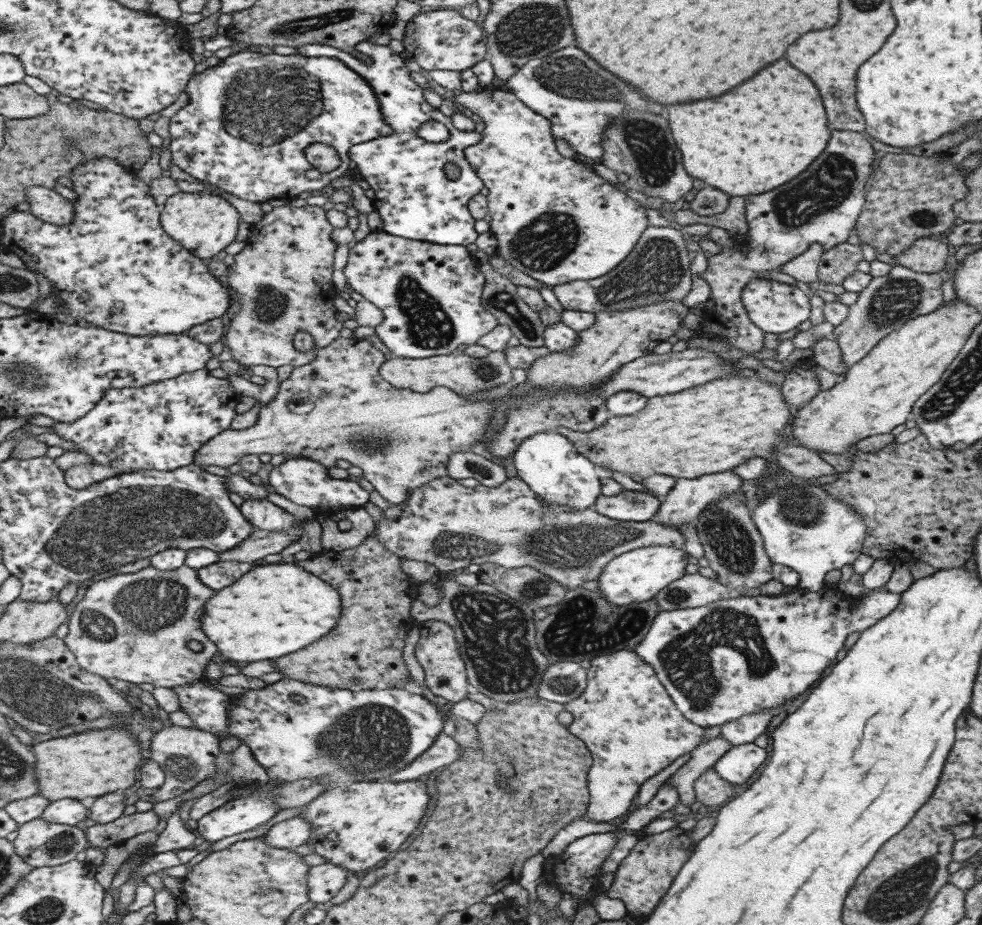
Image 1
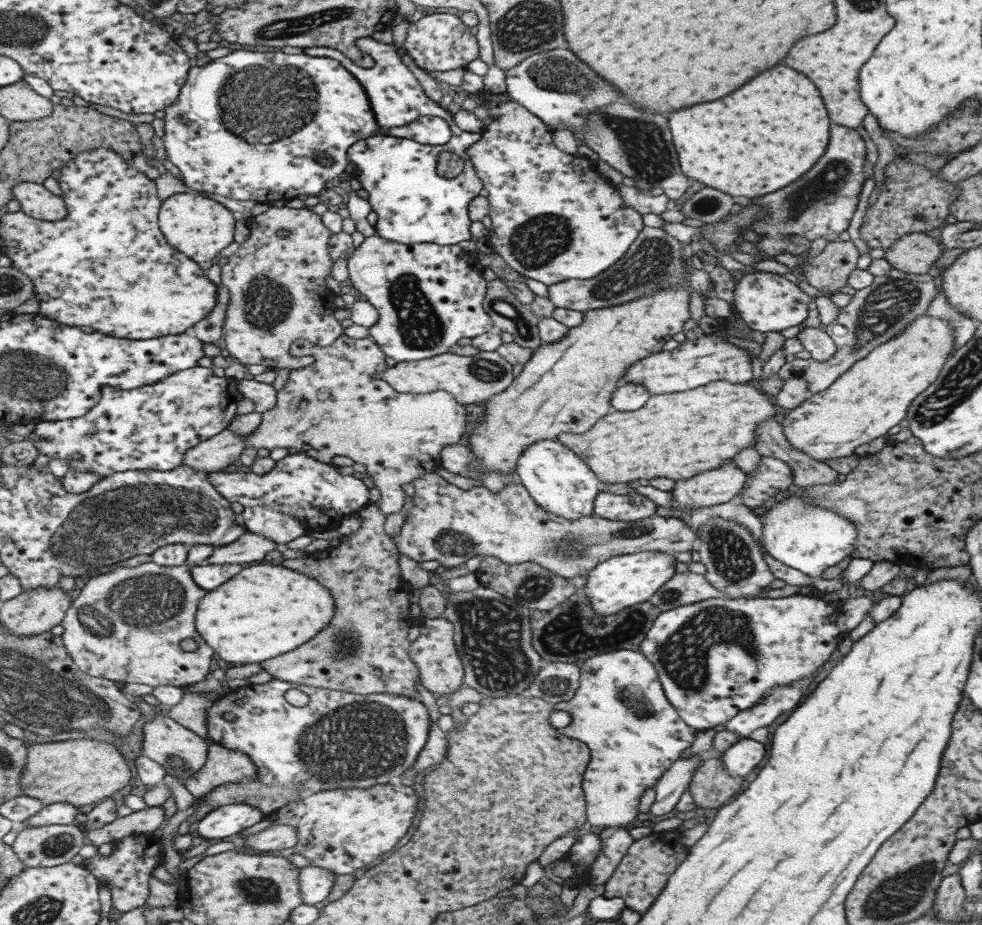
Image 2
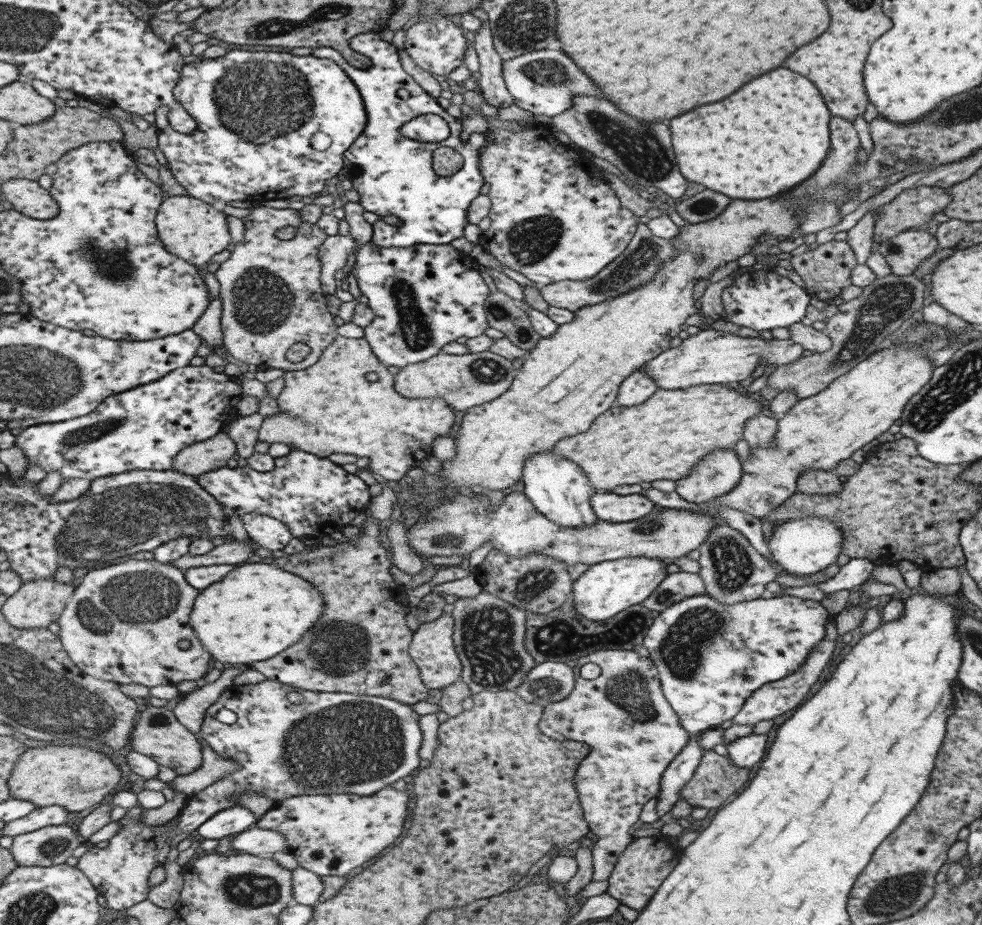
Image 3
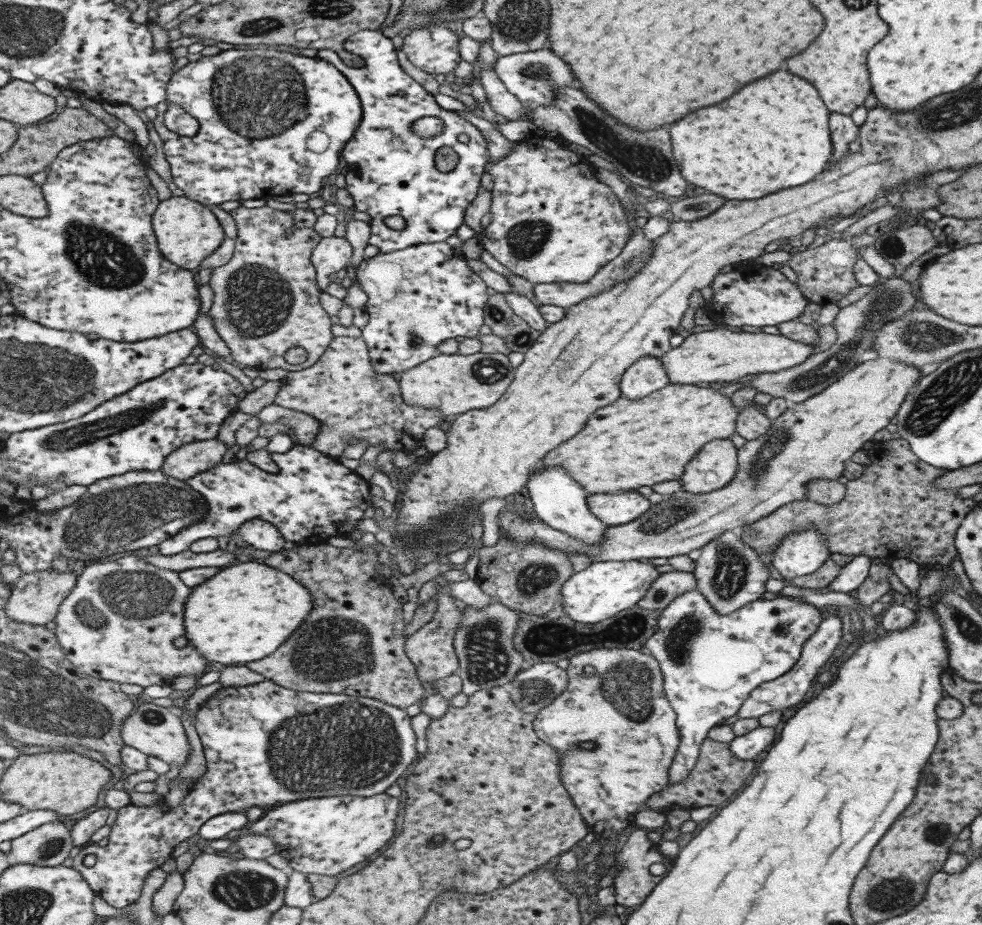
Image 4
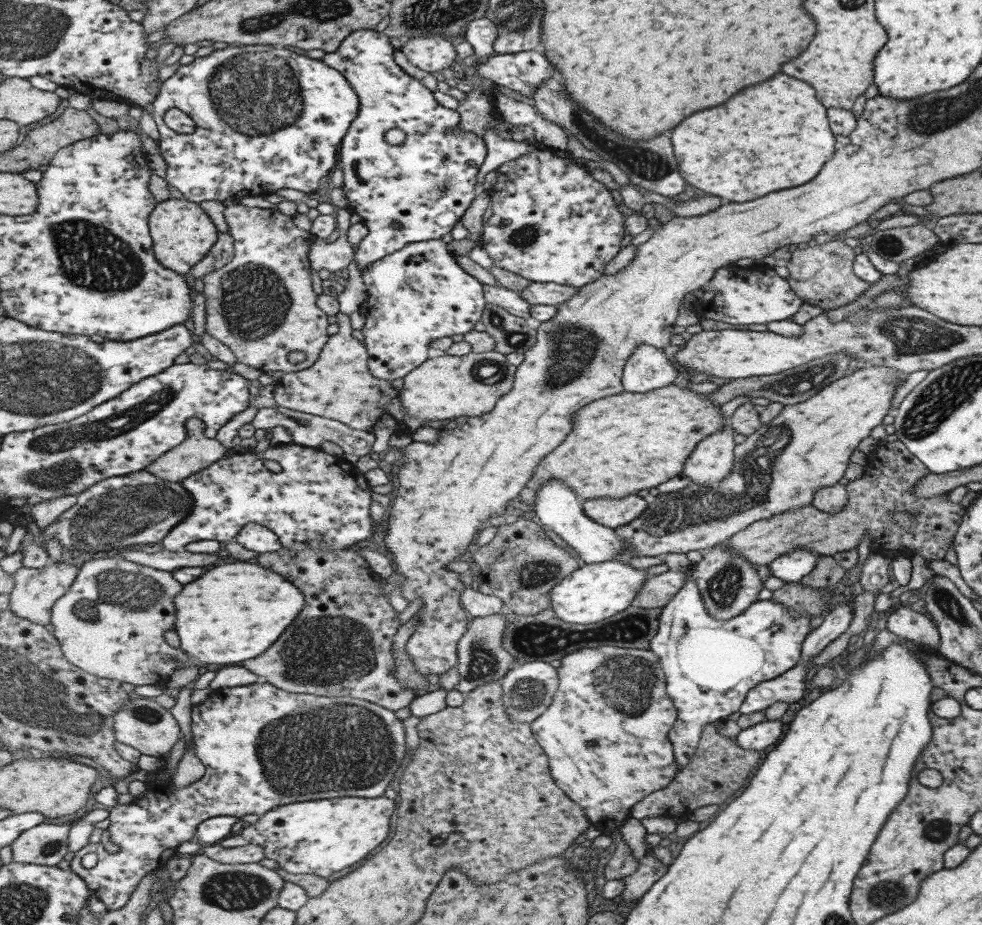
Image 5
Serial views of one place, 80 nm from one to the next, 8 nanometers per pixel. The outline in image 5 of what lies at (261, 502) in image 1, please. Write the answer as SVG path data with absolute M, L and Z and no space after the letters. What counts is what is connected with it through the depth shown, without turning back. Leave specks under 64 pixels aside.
M256 522L246 524L236 540L241 547L255 551L259 555L283 549L283 542L279 536L270 528Z

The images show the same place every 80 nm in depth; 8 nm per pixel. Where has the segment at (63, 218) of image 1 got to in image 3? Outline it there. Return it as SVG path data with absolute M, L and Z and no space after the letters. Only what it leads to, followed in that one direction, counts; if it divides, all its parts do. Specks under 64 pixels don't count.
M9 179L2 184L3 195L11 203L15 211L24 213L37 220L49 220L55 218L61 209L55 198L51 197L49 189L43 188L39 181L29 179Z

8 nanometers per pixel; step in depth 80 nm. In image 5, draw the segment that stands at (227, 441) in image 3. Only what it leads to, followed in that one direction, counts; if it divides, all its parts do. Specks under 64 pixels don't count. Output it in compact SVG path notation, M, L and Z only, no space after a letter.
M189 418L185 422L185 428L187 428L185 430L187 432L187 438L178 447L172 448L169 452L165 452L153 464L149 464L146 468L147 472L169 482L182 483L189 476L211 466L214 462L217 462L225 456L227 446L223 446L219 440L207 438L207 435L204 433L205 424L199 418Z

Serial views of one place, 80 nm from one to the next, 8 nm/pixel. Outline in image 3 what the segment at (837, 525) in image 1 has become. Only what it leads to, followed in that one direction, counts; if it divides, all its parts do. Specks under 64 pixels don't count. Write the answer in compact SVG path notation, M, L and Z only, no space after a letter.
M806 516L805 518L792 518L772 527L772 536L768 541L768 550L775 563L789 575L807 576L817 574L835 564L837 556L841 554L843 534L834 525L834 522L822 516Z

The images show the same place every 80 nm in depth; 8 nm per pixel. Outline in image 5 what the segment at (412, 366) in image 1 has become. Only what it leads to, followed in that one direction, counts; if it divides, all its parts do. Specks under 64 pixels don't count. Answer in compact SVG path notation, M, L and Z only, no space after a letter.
M496 351L470 352L463 356L445 354L425 359L402 378L403 385L400 393L402 409L406 412L406 428L414 431L422 422L428 420L447 420L447 418L453 419L459 416L486 414L494 407L500 396L511 390L515 370L516 366L509 364L505 359L505 355Z

